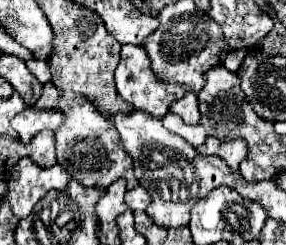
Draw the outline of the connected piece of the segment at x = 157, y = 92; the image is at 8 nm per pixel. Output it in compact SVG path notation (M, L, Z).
M125 44L121 48L121 62L119 62L117 72L115 72L115 82L117 82L117 92L123 100L133 104L137 110L149 112L157 118L161 118L169 110L171 102L179 100L185 94L185 88L181 88L179 84L161 84L149 68L149 58L145 56L145 50L141 46L137 48L131 44Z

